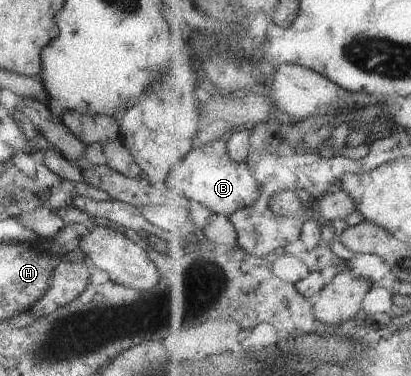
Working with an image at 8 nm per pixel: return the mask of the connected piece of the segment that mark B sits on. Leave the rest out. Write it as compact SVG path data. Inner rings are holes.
M218 140L200 149L194 149L186 157L182 171L180 171L180 165L174 164L174 167L168 170L162 188L170 195L171 201L177 205L197 201L206 205L208 209L214 209L216 213L231 216L239 209L256 203L260 197L261 185L247 162L238 163L230 159L226 140Z

